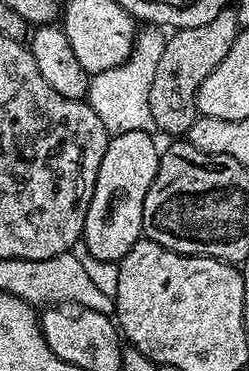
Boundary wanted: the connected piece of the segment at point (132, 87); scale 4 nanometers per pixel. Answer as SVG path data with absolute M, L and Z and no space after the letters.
M144 27L136 34L132 54L118 67L110 67L101 73L91 74L88 83L87 103L102 119L102 127L110 134L128 131L149 132L156 129L154 115L150 115L150 87L154 83L154 71L166 52L166 33L160 27Z

